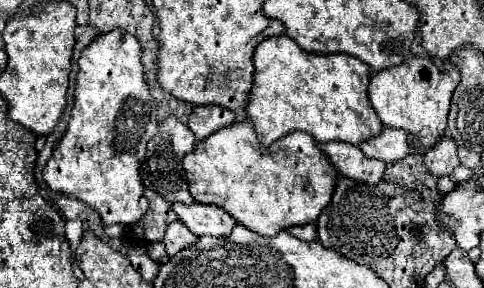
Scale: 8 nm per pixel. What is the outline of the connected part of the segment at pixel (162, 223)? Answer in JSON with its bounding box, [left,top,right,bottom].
[126,190,178,244]

